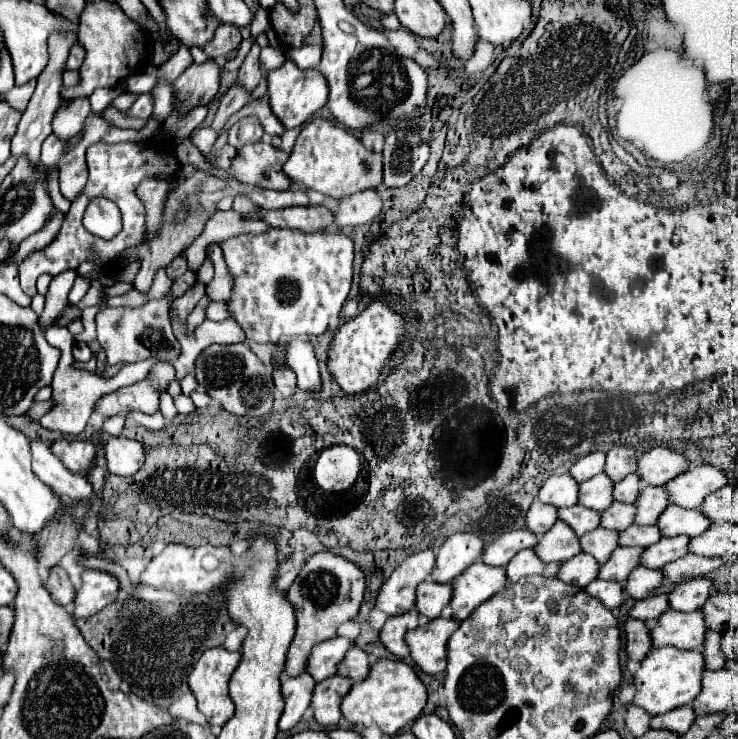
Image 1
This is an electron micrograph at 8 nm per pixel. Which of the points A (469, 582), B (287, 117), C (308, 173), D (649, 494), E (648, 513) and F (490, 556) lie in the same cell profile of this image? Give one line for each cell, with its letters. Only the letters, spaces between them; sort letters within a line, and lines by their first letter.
A
B
C
D E
F

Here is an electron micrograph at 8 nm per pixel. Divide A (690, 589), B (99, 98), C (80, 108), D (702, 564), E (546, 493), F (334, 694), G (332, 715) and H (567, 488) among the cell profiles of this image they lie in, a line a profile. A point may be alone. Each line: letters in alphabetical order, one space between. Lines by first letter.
A
B
C
D
E H
F G

